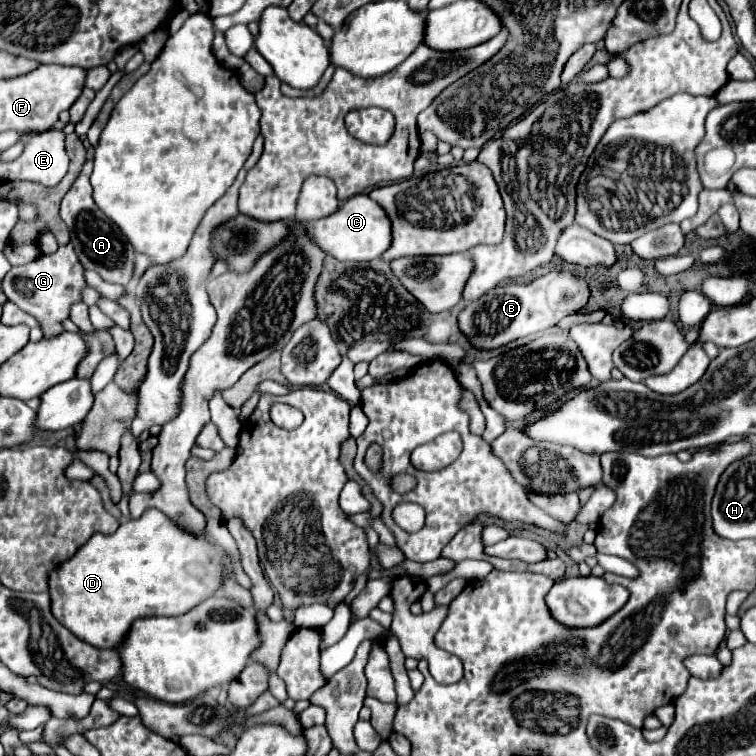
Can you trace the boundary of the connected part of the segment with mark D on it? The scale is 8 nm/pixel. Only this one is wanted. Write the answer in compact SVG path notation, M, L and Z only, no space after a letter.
M147 509L139 519L129 519L119 525L115 533L95 533L77 553L49 571L49 597L51 613L73 635L93 647L115 649L121 635L127 633L131 623L139 617L155 615L181 615L191 607L211 597L219 589L219 575L223 569L223 553L207 537L187 535L175 527L157 509Z

